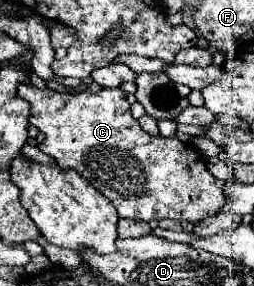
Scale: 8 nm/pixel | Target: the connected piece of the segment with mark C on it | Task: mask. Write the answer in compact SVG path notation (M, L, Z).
M30 83L20 85L20 97L32 105L30 123L38 127L46 139L38 145L40 151L54 157L56 163L64 169L76 169L86 181L90 181L104 197L108 197L118 215L124 219L138 221L160 221L160 219L178 219L178 221L202 221L210 215L216 215L224 197L224 183L216 179L202 155L194 151L194 147L182 143L176 137L152 137L140 129L138 121L130 115L130 107L124 99L122 89L102 89L96 95L84 91L78 95L58 93L54 89L38 89Z

